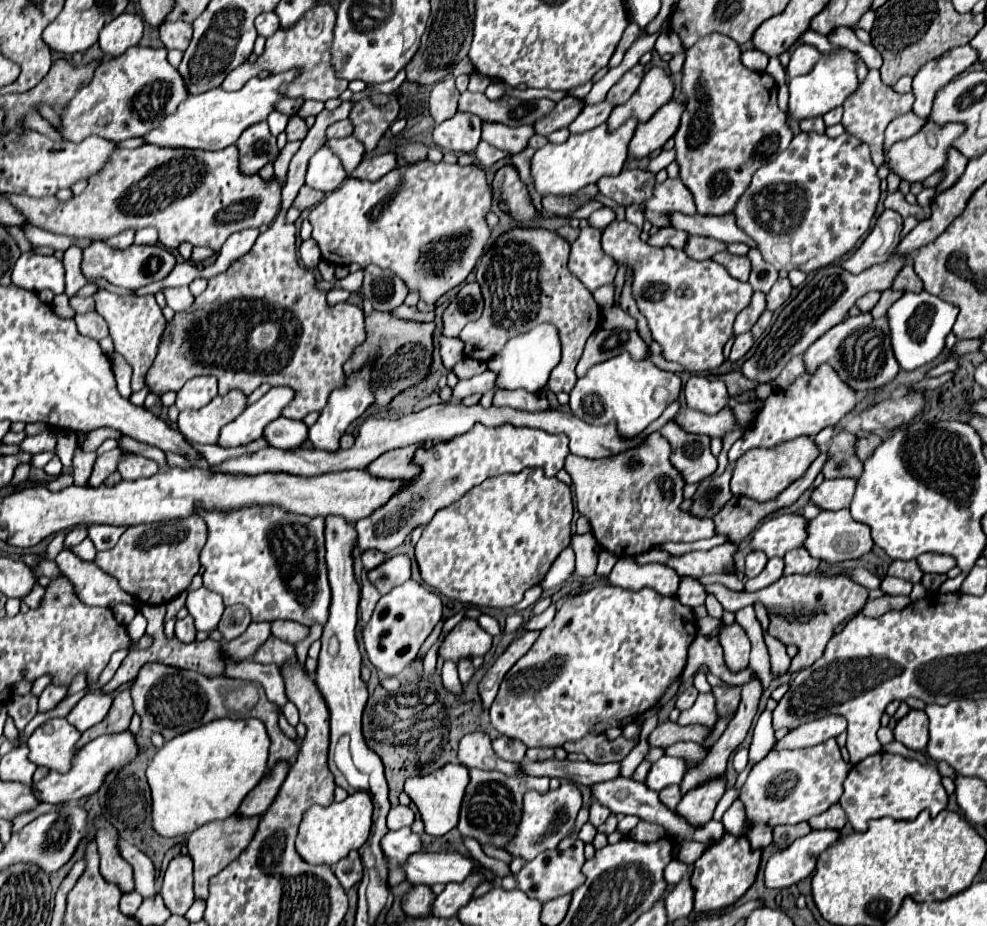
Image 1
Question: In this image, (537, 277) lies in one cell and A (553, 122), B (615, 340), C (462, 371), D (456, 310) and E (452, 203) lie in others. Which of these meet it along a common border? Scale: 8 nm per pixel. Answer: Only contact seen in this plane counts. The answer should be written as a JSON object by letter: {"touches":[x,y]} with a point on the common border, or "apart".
{"A":"apart","B":{"touches":[582,353]},"C":{"touches":[476,358]},"D":{"touches":[482,311]},"E":{"touches":[482,253]}}

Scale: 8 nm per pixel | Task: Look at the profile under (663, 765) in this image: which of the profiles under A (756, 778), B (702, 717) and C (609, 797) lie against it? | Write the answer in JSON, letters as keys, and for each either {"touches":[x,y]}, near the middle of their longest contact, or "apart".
{"A":"apart","B":"apart","C":{"touches":[650,787]}}

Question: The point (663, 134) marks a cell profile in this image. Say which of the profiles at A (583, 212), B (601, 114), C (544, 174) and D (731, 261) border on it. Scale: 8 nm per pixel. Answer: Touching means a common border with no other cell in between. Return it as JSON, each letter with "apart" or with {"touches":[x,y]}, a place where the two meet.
{"A":"apart","B":"apart","C":{"touches":[630,140]},"D":"apart"}

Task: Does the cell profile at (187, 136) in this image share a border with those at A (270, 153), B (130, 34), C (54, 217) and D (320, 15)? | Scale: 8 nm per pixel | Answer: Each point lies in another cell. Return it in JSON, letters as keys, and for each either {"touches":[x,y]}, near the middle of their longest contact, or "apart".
{"A":{"touches":[248,127]},"B":"apart","C":{"touches":[188,147]},"D":{"touches":[293,80]}}

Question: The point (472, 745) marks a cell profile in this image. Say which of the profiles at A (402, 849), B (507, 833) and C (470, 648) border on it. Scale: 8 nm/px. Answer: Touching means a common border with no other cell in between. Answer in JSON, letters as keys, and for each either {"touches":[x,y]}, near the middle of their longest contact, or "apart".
{"A":"apart","B":{"touches":[483,769]},"C":"apart"}

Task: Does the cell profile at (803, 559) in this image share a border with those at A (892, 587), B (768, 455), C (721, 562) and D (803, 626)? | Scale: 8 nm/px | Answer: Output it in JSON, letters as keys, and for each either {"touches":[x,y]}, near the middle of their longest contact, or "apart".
{"A":"apart","B":"apart","C":"apart","D":{"touches":[799,573]}}

